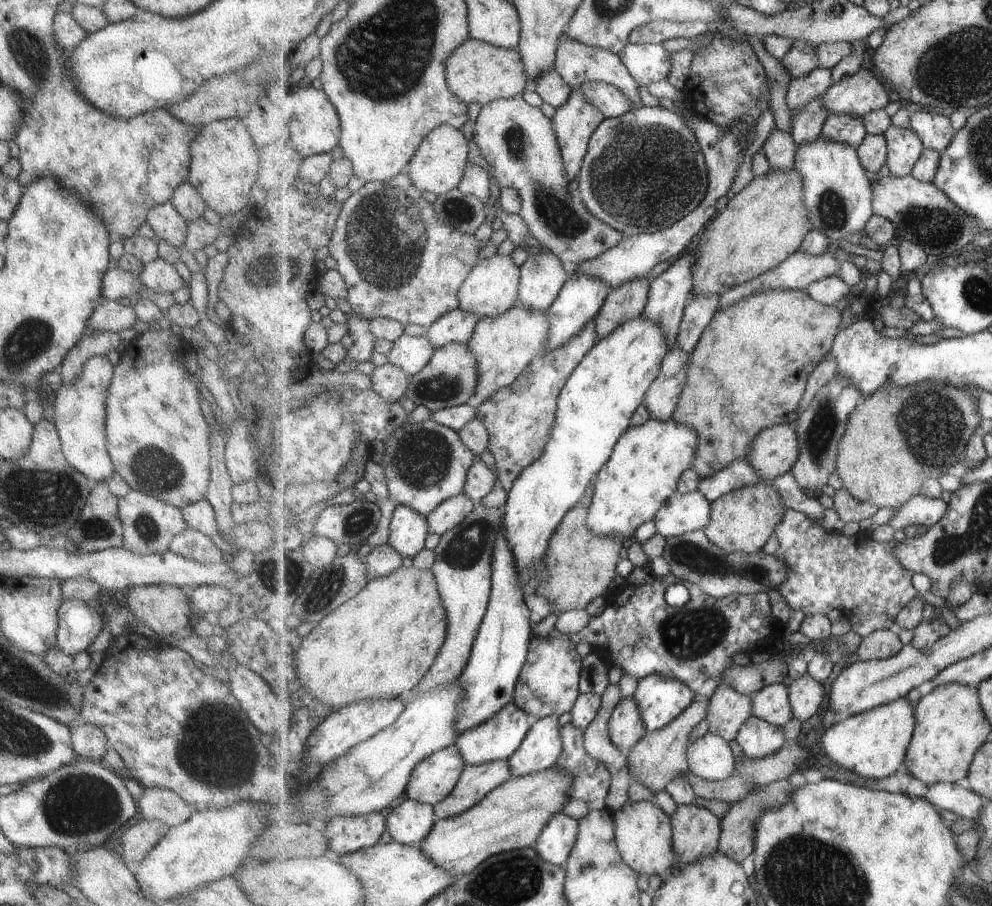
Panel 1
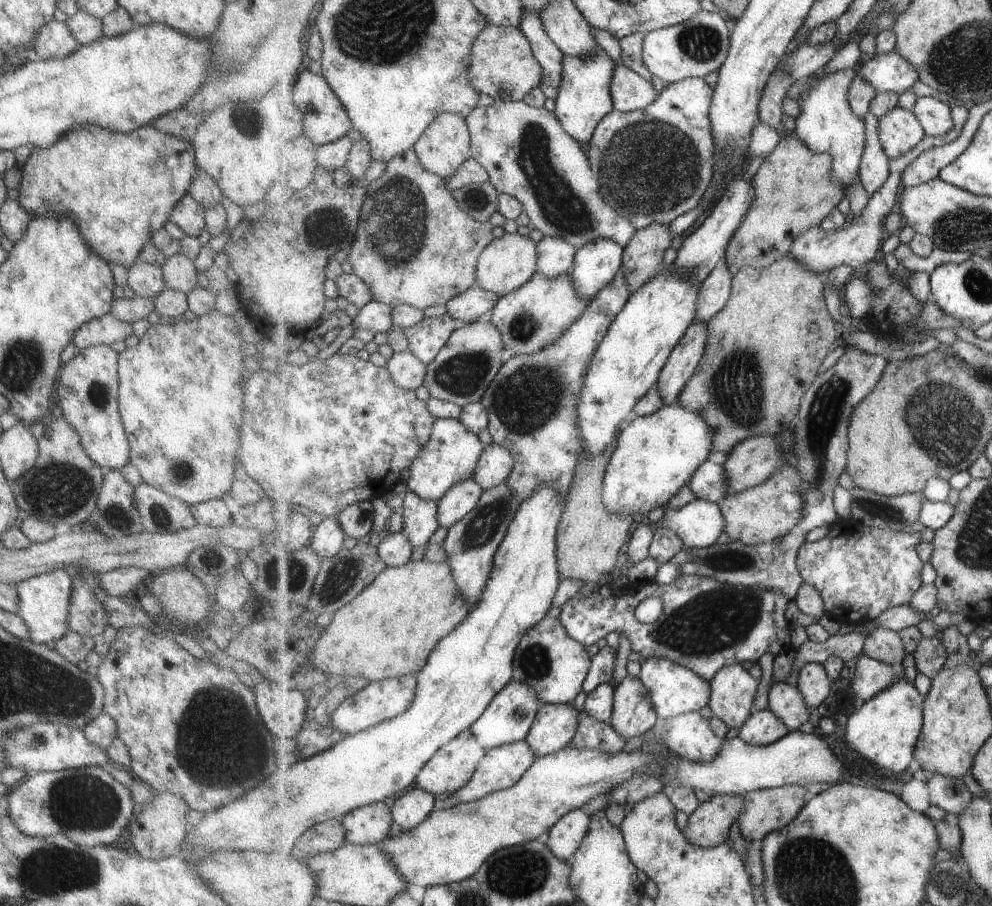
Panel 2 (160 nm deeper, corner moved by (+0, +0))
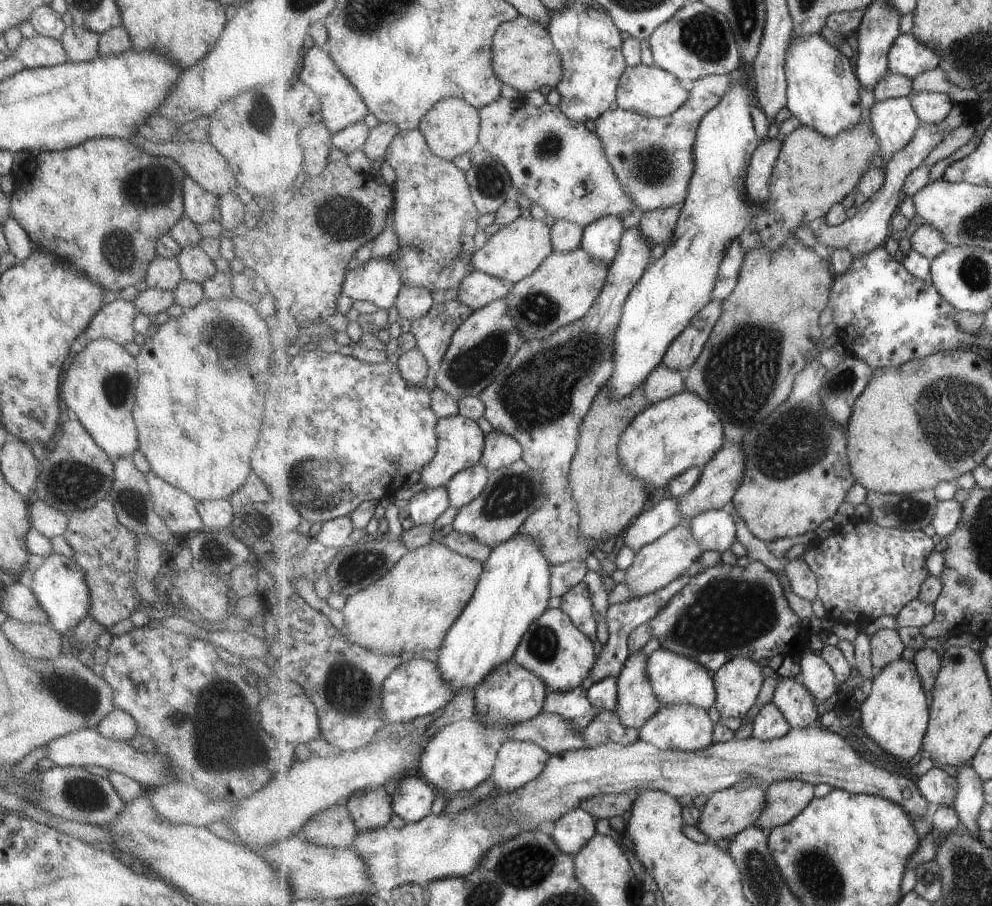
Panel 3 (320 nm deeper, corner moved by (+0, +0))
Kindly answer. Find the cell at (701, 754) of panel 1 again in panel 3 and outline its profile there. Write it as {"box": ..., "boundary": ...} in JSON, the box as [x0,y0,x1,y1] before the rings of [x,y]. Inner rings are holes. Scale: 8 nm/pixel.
{"box":[639,704,716,752],"boundary":[[[677,704],[677,706],[664,706],[655,714],[646,726],[639,729],[641,740],[653,744],[662,750],[681,750],[683,752],[696,752],[709,748],[714,744],[714,731],[716,724],[713,724],[709,712],[705,708],[699,708],[693,704]]]}

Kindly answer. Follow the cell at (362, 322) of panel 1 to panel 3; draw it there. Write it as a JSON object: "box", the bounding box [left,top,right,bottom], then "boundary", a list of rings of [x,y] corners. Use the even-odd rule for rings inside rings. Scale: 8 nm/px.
{"box":[342,257,403,312],"boundary":[[[387,257],[375,258],[348,272],[342,295],[351,300],[368,301],[381,310],[394,312],[403,280],[393,262]]]}

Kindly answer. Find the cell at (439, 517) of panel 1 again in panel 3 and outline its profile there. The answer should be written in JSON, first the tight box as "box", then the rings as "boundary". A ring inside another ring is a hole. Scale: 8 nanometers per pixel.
{"box":[447,462,490,510],"boundary":[[[483,462],[461,470],[455,474],[455,478],[447,486],[450,495],[450,506],[461,510],[463,506],[471,504],[475,498],[479,498],[487,488],[490,472],[483,466]]]}

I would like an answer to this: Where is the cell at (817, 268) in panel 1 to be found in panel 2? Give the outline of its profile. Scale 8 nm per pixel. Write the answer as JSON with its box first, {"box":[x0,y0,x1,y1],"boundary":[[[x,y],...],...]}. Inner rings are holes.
{"box":[791,105,969,274],"boundary":[[[955,105],[952,107],[954,127],[948,133],[939,135],[938,137],[926,135],[916,147],[913,147],[913,150],[910,150],[899,158],[890,160],[891,166],[888,181],[883,185],[881,190],[872,194],[863,214],[847,221],[842,227],[834,231],[826,231],[821,225],[812,226],[811,230],[807,230],[806,233],[803,233],[801,237],[795,240],[791,254],[795,255],[806,267],[819,274],[825,272],[825,270],[832,271],[835,267],[841,265],[852,266],[859,273],[869,262],[880,258],[883,241],[889,236],[884,225],[885,219],[893,209],[899,206],[902,193],[901,184],[905,169],[925,151],[956,141],[960,137],[966,122],[969,120],[969,115],[969,105]]]}

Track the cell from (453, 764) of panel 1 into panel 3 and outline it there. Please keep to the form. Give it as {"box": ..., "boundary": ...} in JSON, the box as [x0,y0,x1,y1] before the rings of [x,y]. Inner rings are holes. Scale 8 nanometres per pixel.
{"box":[419,717,509,796],"boundary":[[[476,717],[450,724],[441,728],[426,745],[421,757],[419,775],[431,786],[445,790],[453,796],[471,792],[491,777],[499,750],[508,739],[509,736],[504,731],[487,728]]]}

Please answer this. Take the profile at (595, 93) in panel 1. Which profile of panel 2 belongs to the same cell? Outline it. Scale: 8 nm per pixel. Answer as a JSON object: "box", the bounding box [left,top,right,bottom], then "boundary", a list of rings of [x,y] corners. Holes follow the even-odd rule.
{"box":[612,64,659,112],"boundary":[[[623,64],[617,65],[612,78],[612,97],[614,108],[618,111],[631,112],[645,110],[657,102],[659,92],[649,80]]]}

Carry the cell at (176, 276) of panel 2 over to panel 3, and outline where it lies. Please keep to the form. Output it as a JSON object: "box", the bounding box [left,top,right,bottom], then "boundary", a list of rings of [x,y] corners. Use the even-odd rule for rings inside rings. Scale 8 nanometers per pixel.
{"box":[175,245,216,283],"boundary":[[[197,245],[181,247],[175,260],[185,281],[202,283],[216,272],[215,261],[211,260]]]}

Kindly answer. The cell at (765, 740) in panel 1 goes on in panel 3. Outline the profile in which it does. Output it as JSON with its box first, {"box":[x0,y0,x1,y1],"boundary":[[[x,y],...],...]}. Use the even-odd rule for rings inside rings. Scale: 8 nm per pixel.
{"box":[751,701,792,741],"boundary":[[[773,701],[767,703],[752,721],[751,736],[763,741],[771,741],[786,736],[792,727],[786,716]]]}

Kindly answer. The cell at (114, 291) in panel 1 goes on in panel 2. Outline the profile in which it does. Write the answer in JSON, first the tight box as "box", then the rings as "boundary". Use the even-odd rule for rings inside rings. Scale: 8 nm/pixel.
{"box":[125,261,166,297],"boundary":[[[135,261],[127,268],[125,284],[140,297],[154,297],[166,286],[160,266]]]}

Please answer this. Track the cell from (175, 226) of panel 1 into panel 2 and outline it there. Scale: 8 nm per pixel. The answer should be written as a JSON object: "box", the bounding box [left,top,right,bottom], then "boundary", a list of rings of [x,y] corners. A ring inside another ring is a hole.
{"box":[169,193,204,236],"boundary":[[[185,193],[169,213],[169,222],[181,227],[186,236],[197,236],[204,228],[204,210],[201,205]]]}

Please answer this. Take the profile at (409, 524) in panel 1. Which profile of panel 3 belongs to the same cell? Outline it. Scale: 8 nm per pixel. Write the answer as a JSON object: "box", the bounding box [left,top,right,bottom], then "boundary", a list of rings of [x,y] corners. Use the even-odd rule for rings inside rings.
{"box":[405,486,450,526],"boundary":[[[446,486],[427,488],[414,494],[405,507],[409,511],[409,525],[431,526],[450,506]]]}

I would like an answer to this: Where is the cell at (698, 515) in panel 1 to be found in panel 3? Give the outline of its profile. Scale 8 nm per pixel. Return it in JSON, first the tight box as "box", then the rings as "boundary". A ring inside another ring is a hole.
{"box":[688,509,737,554],"boundary":[[[727,509],[705,510],[691,518],[688,527],[705,551],[721,554],[737,543],[737,524]]]}

